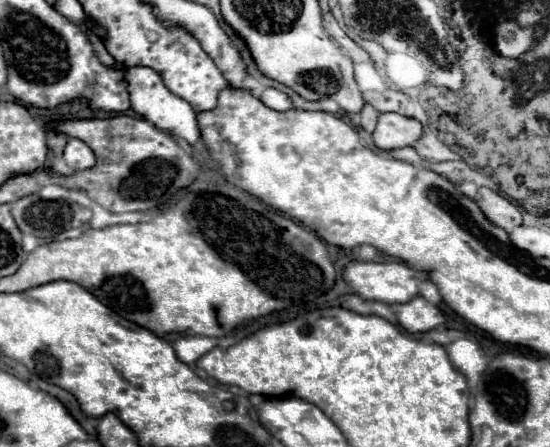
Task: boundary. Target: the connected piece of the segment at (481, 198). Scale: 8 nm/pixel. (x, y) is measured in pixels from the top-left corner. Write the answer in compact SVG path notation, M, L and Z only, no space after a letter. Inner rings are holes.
M482 187L480 193L476 195L476 203L480 205L480 209L484 211L484 215L498 227L504 227L506 231L512 231L516 225L522 223L522 215L516 209L516 205L512 205L506 197L498 195L492 189Z

